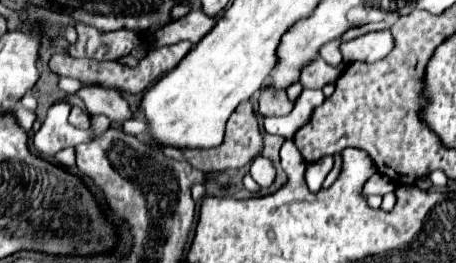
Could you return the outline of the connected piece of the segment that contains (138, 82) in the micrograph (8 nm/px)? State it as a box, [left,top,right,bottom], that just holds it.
[49,41,192,93]

